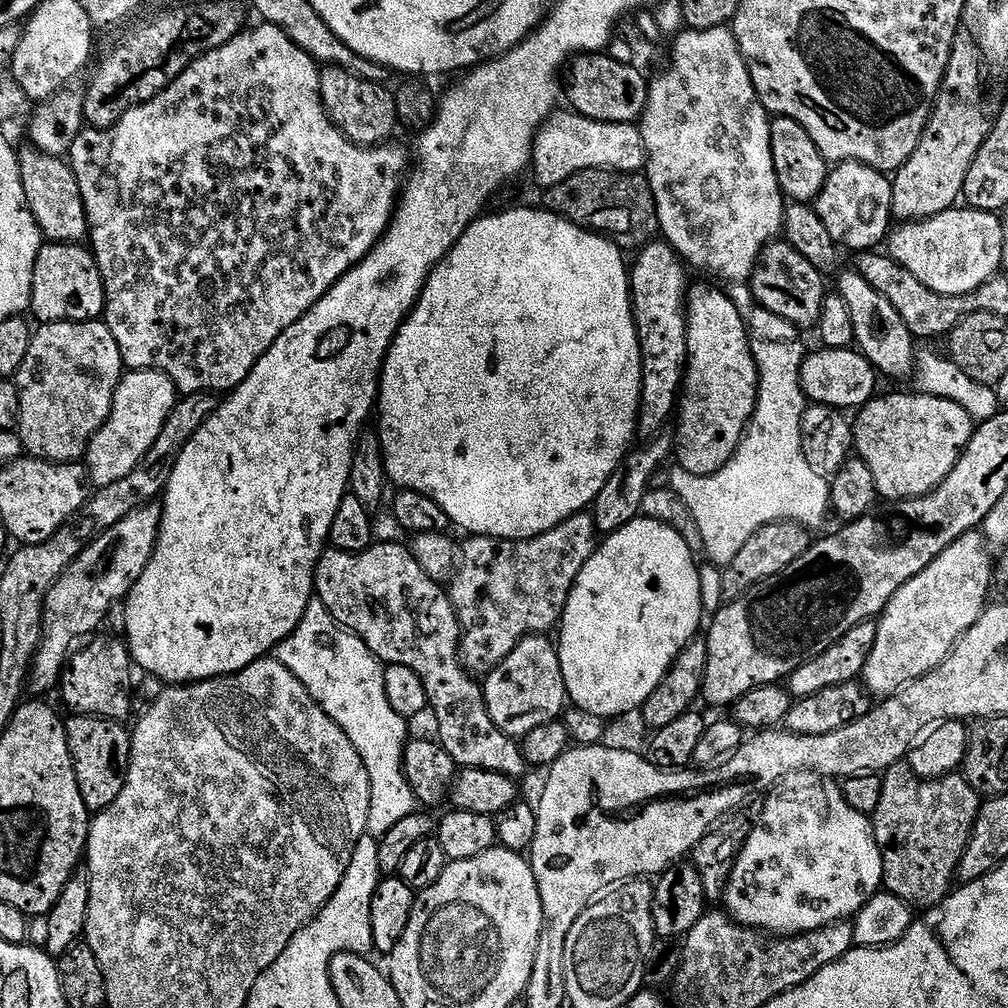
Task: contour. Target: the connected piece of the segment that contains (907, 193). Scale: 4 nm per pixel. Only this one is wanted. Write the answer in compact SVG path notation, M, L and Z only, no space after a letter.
M958 28L954 38L954 49L950 66L940 84L939 94L933 104L931 120L923 129L922 138L915 143L910 158L892 178L891 215L900 222L922 221L939 217L953 209L959 187L966 179L965 171L953 172L950 167L971 160L980 147L985 146L993 123L982 108L984 86L976 78L976 50L968 28Z

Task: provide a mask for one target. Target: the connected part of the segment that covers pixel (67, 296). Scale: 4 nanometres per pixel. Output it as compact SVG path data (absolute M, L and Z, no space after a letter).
M48 242L40 249L34 266L30 312L40 319L41 325L57 324L63 320L100 320L104 315L104 279L100 277L99 268L92 266L93 253L87 247L79 248L78 245L76 242Z

